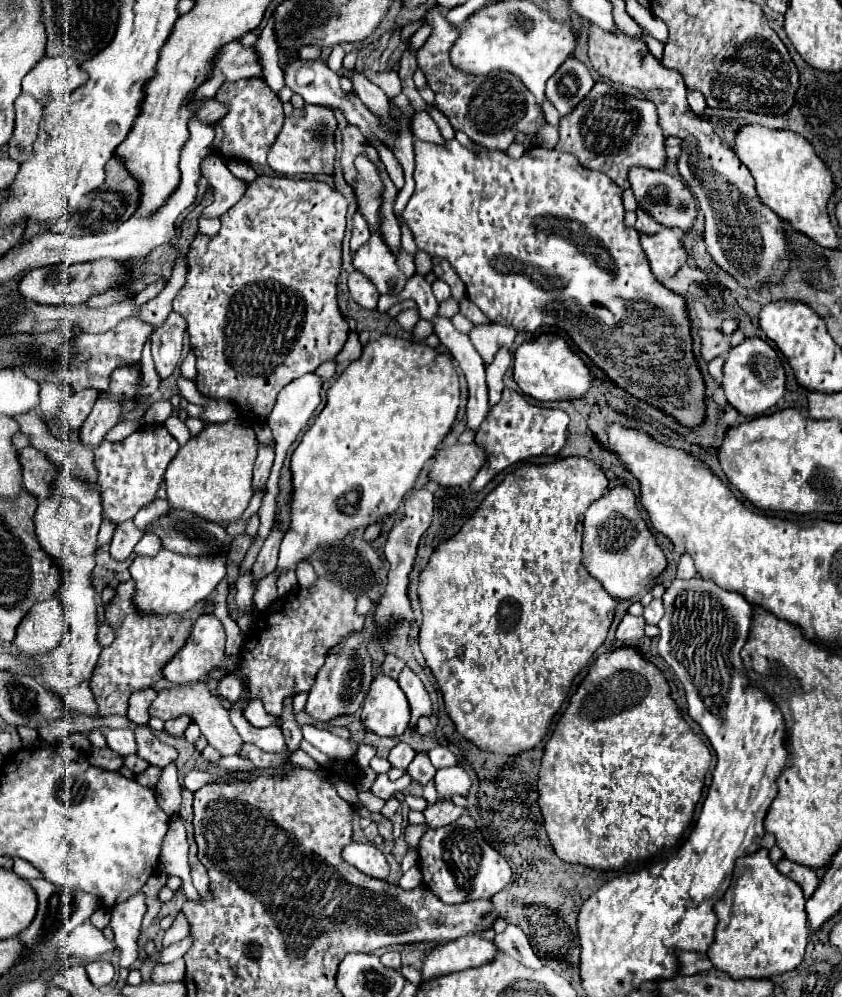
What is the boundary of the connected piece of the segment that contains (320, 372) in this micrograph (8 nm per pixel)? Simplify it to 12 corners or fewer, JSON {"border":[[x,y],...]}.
{"border":[[335,361],[321,363],[315,375],[321,383],[335,375]]}

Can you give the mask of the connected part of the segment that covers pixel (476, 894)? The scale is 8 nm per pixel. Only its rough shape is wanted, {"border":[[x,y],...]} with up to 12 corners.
{"border":[[467,811],[425,831],[419,867],[445,903],[491,899],[509,861]]}

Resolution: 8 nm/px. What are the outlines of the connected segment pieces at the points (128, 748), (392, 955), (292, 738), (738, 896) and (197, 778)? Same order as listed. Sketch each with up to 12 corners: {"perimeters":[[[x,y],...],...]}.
{"perimeters":[[[99,727],[107,745],[127,757],[137,753],[133,731]],[[387,951],[381,955],[381,963],[391,969],[401,967],[401,953]],[[291,697],[285,699],[283,733],[289,749],[299,749],[303,739],[293,717]],[[765,849],[737,861],[707,957],[733,979],[803,961],[805,897]],[[193,769],[185,787],[195,793],[203,785],[219,781],[215,773]]]}

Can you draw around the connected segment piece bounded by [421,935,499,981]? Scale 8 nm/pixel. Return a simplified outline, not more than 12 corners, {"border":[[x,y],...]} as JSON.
{"border":[[479,935],[425,953],[427,981],[493,961],[497,947]]}

